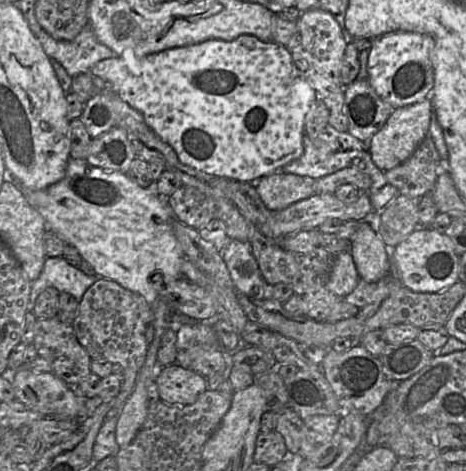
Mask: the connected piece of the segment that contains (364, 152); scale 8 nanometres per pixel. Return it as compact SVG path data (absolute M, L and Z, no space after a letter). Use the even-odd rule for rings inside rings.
M327 124L325 128L314 138L309 138L307 134L303 134L303 153L302 155L284 165L279 172L299 174L300 176L309 176L313 179L317 179L326 175L330 175L342 168L351 165L351 161L355 157L361 157L365 160L365 169L372 180L372 185L369 190L371 194L376 193L380 188L387 184L385 177L385 171L379 169L371 158L369 151L369 141L361 141L352 136L348 131L337 131L333 126Z

